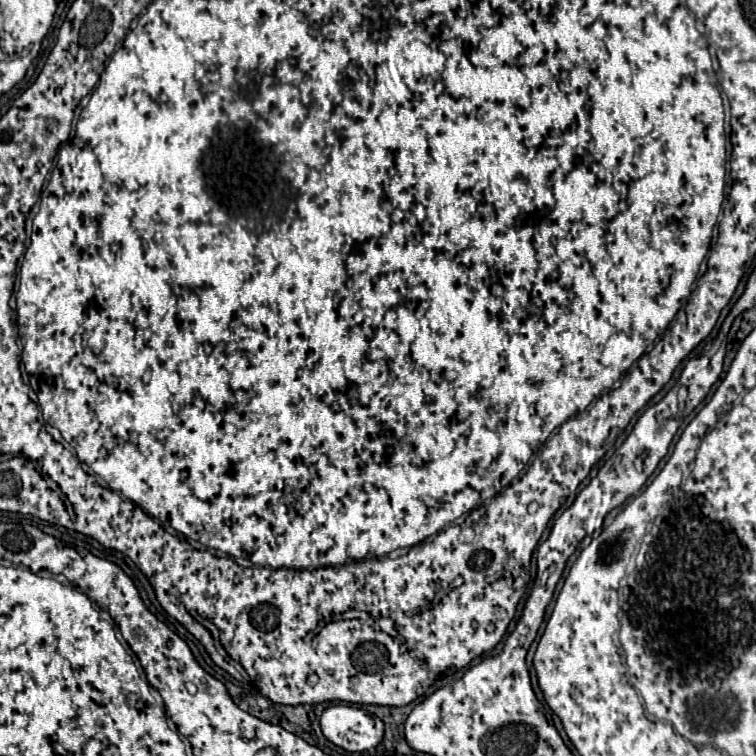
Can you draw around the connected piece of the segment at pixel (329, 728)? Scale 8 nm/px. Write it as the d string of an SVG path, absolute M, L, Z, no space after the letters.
M335 704L321 714L321 732L335 746L349 752L365 752L375 748L383 738L383 722L371 718L365 710Z

